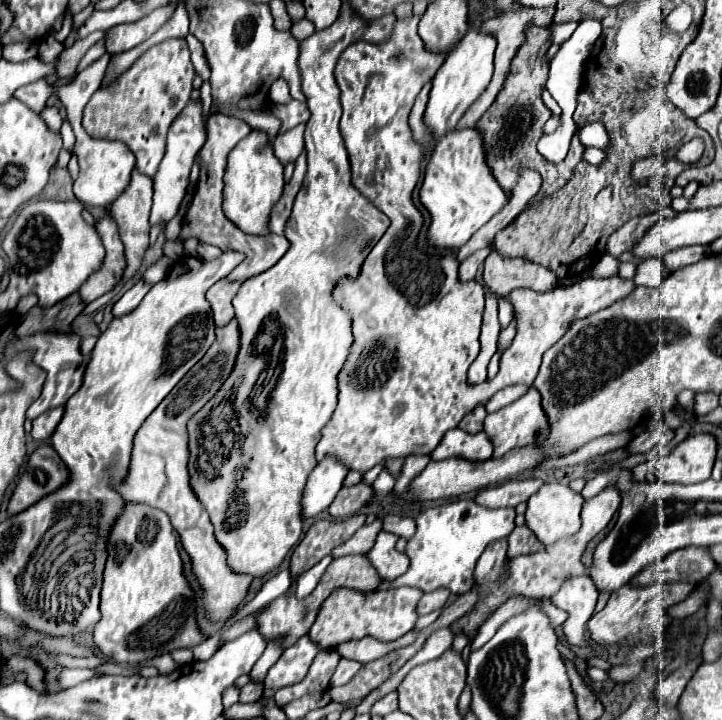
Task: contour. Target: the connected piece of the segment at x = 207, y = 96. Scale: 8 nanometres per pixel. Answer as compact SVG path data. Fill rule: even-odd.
M204 82L202 90L200 90L200 96L202 96L202 116L204 116L204 126L206 126L206 118L210 114L210 104L212 104L212 94L210 94L210 84Z

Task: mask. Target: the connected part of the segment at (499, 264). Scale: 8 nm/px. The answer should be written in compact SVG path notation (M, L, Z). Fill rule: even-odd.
M494 250L484 264L484 284L496 296L506 296L516 288L548 292L556 284L556 274L524 258L504 258Z

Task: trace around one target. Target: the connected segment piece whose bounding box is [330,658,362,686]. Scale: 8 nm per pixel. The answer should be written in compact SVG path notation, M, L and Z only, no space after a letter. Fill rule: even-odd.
M342 658L340 664L338 664L338 668L336 668L336 672L334 672L334 676L332 676L332 682L330 682L330 684L332 684L332 686L338 686L338 684L348 682L348 680L352 678L352 674L358 672L360 666L362 666L360 662L354 662L354 660Z

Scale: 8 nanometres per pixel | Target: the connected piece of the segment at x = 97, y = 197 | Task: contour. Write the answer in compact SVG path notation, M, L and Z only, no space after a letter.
M70 102L66 106L68 110L68 120L72 124L72 130L76 134L76 156L78 156L78 164L80 164L80 176L74 184L74 196L86 204L86 206L94 206L94 208L108 208L122 192L124 188L130 184L130 174L136 166L136 156L134 152L122 144L122 142L110 142L110 140L96 140L90 138L86 134L86 130L80 124L80 114L78 108L84 108L82 102Z

